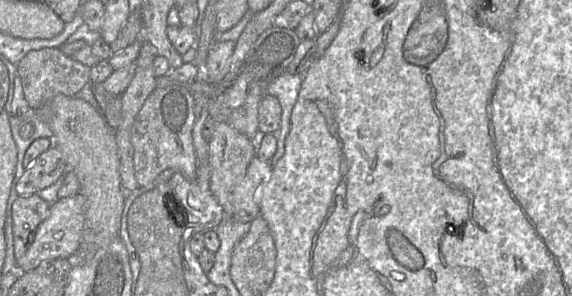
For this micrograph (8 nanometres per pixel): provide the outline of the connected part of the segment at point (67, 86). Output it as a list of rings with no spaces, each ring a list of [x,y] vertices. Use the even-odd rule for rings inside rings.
[[[59,48],[30,51],[17,65],[25,99],[34,111],[40,110],[56,95],[75,96],[90,82],[91,68],[64,55]]]

